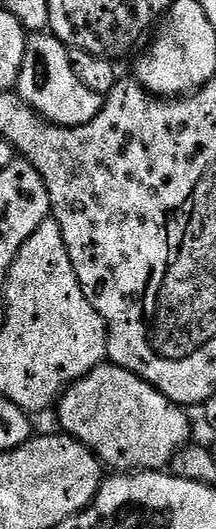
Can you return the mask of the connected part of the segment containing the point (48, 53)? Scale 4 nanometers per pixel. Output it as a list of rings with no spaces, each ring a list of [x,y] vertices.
[[[34,33],[26,45],[26,63],[16,84],[17,94],[57,127],[82,127],[101,113],[103,96],[97,95],[76,75],[65,43],[50,33]]]

